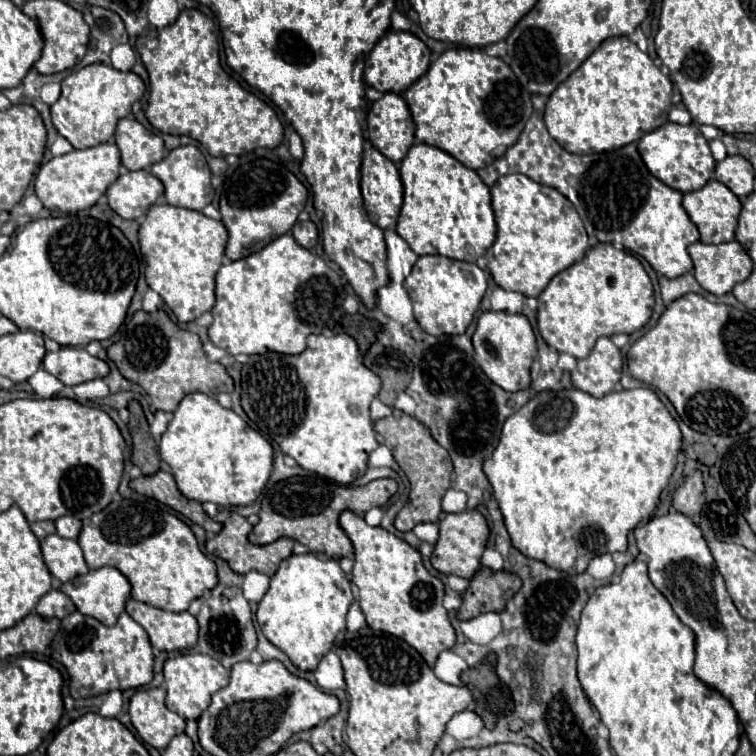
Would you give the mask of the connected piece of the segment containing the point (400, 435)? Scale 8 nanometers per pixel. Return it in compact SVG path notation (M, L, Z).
M393 410L391 416L377 420L375 430L383 436L385 446L393 452L397 464L401 466L401 470L407 474L411 482L409 500L415 508L403 508L395 518L395 528L399 532L407 532L421 522L437 522L441 514L441 498L451 488L453 464L451 464L449 452L433 440L429 428L423 422L419 422L417 418L401 410Z

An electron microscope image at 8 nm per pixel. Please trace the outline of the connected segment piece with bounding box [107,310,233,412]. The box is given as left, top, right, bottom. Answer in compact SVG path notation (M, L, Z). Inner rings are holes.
M139 310L121 326L119 332L119 340L107 348L107 354L127 380L137 382L151 396L151 412L173 412L183 396L191 392L203 392L209 396L233 392L233 378L227 374L225 366L209 362L199 336L195 332L181 330L165 310L157 310L153 314Z

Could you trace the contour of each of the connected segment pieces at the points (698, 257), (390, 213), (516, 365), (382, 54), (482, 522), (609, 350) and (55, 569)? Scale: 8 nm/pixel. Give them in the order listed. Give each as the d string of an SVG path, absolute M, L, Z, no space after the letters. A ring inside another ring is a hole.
M737 240L723 244L695 242L689 246L689 254L695 264L693 274L697 282L715 296L731 292L753 270L753 260Z
M377 148L363 152L361 194L367 216L373 224L387 230L397 224L403 204L403 184L397 166Z
M483 312L477 320L477 330L473 334L474 360L481 370L503 390L517 392L531 384L529 368L537 356L537 340L529 320L523 314L509 312Z
M389 30L371 50L369 58L365 60L365 82L379 90L379 92L403 92L407 90L423 72L427 72L431 62L431 50L425 46L423 40L419 40L411 32L397 32Z
M467 510L459 514L445 514L439 520L439 540L431 556L431 564L443 574L455 574L461 578L473 578L481 566L481 554L489 538L489 526L481 512Z
M599 338L593 352L577 362L577 368L571 372L571 380L575 388L601 398L619 382L621 368L621 350L611 342L611 338Z
M51 534L45 540L41 540L41 550L43 550L43 558L45 558L49 572L59 582L69 582L75 576L89 572L85 558L83 558L83 550L77 544L77 540Z

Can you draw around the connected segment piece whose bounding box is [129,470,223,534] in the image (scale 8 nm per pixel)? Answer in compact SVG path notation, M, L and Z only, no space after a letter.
M159 470L159 472L153 474L153 476L141 476L141 478L137 478L137 480L131 480L129 486L131 486L135 492L143 494L143 496L155 498L155 500L159 500L159 502L171 506L173 510L181 512L183 516L187 516L187 518L193 520L195 524L203 526L207 532L215 532L215 534L217 534L217 532L223 528L219 522L211 520L211 518L203 512L203 506L201 506L199 502L193 502L193 500L185 498L185 496L179 492L179 488L177 488L175 478L173 478L171 472Z

